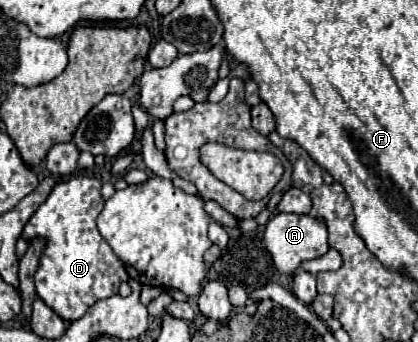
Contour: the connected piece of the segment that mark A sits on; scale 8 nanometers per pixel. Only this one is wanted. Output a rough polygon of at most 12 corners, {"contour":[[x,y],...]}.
{"contour":[[277,213],[265,227],[275,267],[289,275],[327,253],[327,227]]}

